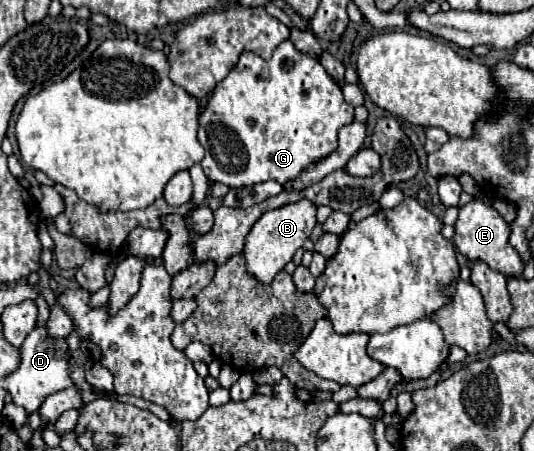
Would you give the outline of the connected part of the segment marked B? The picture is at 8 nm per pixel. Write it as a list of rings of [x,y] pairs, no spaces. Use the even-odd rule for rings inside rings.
[[[300,200],[276,210],[268,210],[262,218],[250,228],[244,240],[244,258],[246,270],[252,274],[260,284],[270,284],[274,276],[292,260],[294,252],[302,248],[302,244],[310,238],[312,228],[316,226],[316,206],[308,200]]]

